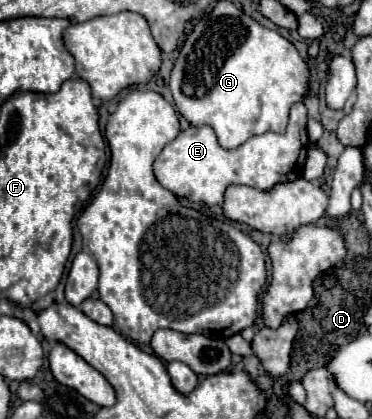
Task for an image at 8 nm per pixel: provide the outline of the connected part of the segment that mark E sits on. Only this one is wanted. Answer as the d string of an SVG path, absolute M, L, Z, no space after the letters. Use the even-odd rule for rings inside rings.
M296 102L290 108L290 122L284 134L266 132L262 136L252 136L248 142L234 150L226 150L218 144L212 126L190 126L160 152L154 162L154 174L158 182L176 196L184 196L190 202L204 202L208 206L222 204L228 186L246 184L256 190L268 190L274 184L302 176L308 152L306 122L308 110L304 102Z

